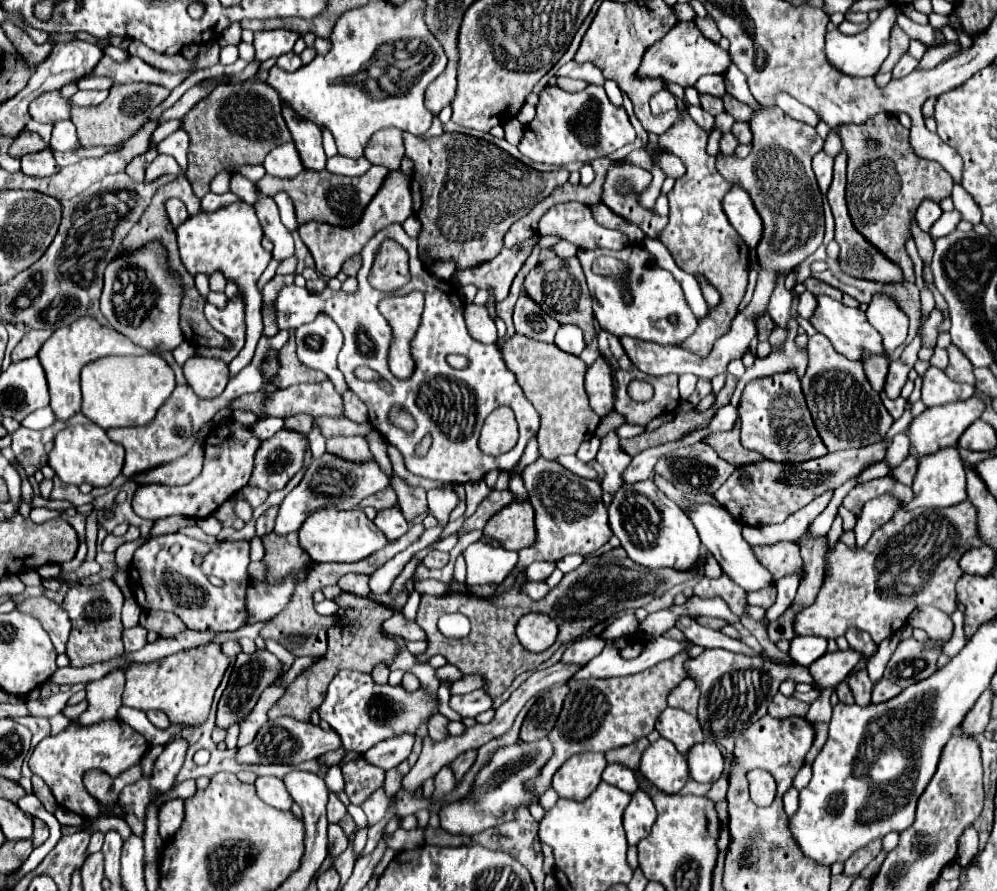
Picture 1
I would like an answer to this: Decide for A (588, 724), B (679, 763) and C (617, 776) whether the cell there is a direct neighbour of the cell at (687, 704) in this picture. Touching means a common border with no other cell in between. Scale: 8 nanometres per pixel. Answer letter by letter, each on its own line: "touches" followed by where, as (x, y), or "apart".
A: touches (673, 689)
B: apart
C: apart

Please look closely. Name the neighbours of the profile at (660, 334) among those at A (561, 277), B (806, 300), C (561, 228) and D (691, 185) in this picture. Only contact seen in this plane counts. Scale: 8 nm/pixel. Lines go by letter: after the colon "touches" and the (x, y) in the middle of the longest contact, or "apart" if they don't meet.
A: touches (587, 284)
B: apart
C: touches (603, 248)
D: touches (691, 335)

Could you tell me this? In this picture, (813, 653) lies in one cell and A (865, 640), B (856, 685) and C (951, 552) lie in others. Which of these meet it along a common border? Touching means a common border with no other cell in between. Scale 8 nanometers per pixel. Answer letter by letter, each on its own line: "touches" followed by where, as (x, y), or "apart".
A: apart
B: apart
C: touches (812, 635)

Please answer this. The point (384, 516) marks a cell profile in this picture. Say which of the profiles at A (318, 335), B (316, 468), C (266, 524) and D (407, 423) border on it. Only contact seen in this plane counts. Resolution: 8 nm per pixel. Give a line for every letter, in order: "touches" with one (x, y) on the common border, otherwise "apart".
A: apart
B: apart
C: apart
D: apart

